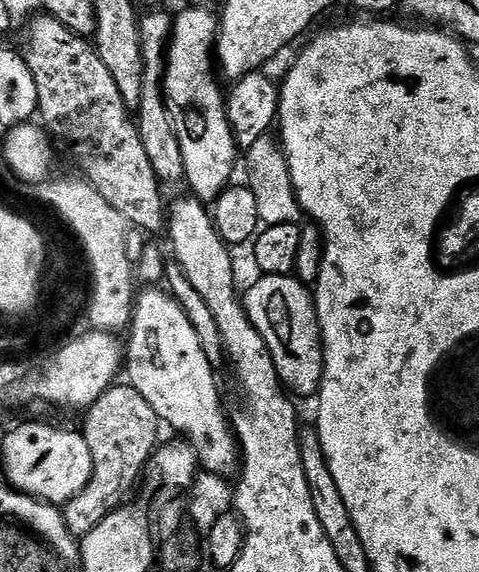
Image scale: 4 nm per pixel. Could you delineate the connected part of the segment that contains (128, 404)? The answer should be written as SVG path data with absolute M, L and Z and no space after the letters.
M112 385L108 391L101 393L101 397L97 397L95 404L86 408L84 415L87 416L84 417L83 424L81 424L85 441L89 441L89 453L93 453L93 477L89 481L89 485L85 485L82 493L70 499L62 508L67 528L76 537L82 537L93 529L97 529L97 525L101 525L101 521L105 521L109 512L114 511L126 500L123 498L134 489L138 479L140 482L141 476L146 472L147 465L151 461L152 453L161 442L161 436L159 436L161 420L159 414L153 409L153 405L149 405L149 401L145 401L145 397L141 397L141 393L137 393L135 387L119 386Z

